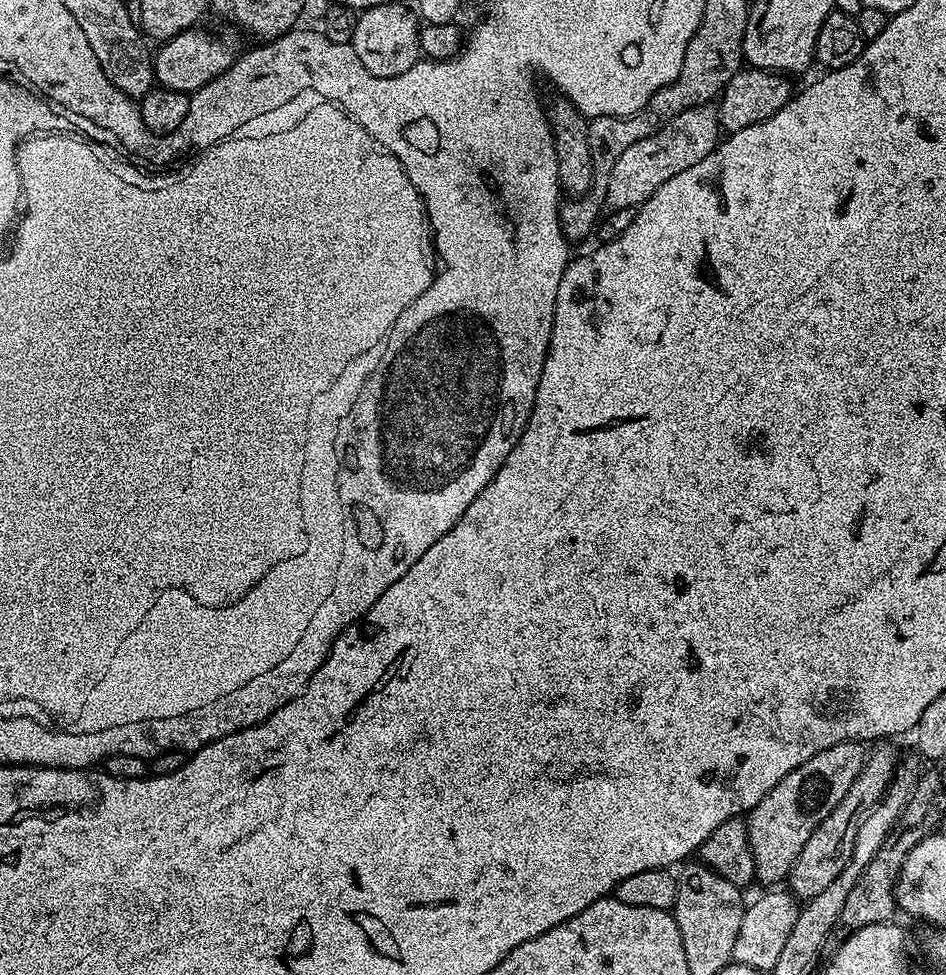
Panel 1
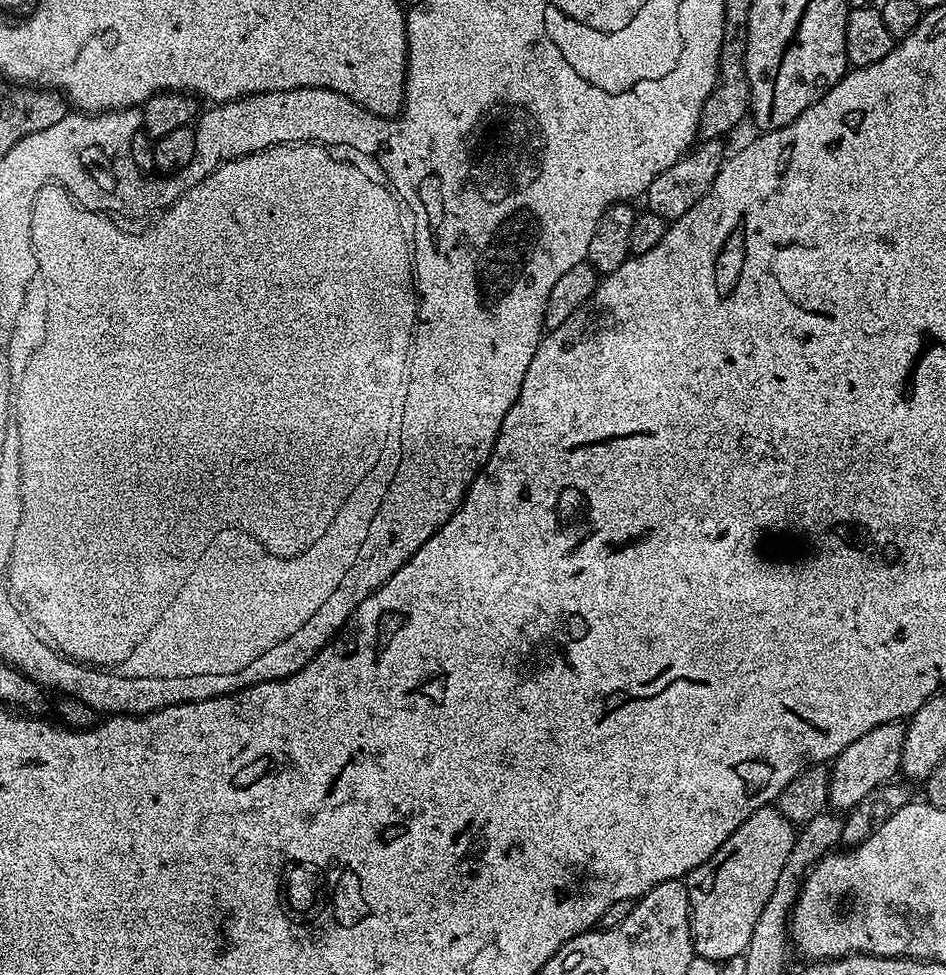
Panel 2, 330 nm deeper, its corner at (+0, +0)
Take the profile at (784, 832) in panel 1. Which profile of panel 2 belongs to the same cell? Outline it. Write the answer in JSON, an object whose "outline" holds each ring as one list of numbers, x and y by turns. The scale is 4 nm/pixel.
{"outline":[[897,722,895,724,883,724,858,738,846,750,830,764,830,794,829,805,836,810,847,810,858,806,870,790,874,790,880,784,887,784,893,779,892,775,900,772,900,755,904,746,905,725]]}

